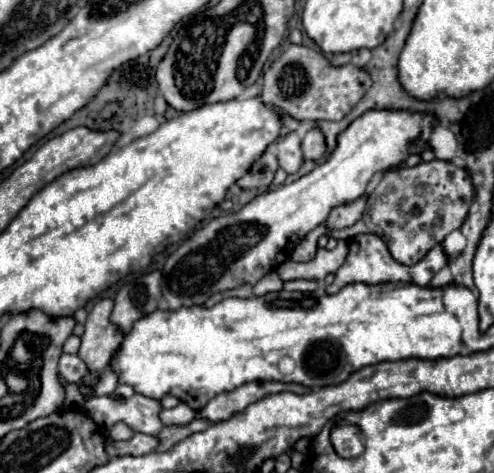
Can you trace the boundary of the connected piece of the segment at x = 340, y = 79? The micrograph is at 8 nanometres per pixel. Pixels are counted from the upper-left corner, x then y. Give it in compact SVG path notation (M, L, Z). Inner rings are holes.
M290 45L264 73L262 101L278 111L288 111L298 121L340 121L362 99L372 85L370 75L354 65L332 67L330 61L316 49Z

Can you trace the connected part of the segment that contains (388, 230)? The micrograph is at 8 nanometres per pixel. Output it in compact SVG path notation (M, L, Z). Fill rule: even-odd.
M434 159L416 167L400 167L396 171L386 171L380 183L370 191L364 215L352 227L340 231L326 231L326 227L322 225L320 229L322 235L330 235L336 239L350 239L362 233L380 235L380 239L384 239L392 257L398 263L412 265L418 263L436 243L442 243L450 231L460 229L462 221L468 215L472 199L474 187L470 181L470 173L450 161Z

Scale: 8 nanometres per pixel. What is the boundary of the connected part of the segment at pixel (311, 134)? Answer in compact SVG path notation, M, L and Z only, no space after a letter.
M310 129L306 133L306 137L302 139L302 153L304 159L320 159L326 151L326 143L324 143L324 135L320 133L320 129Z

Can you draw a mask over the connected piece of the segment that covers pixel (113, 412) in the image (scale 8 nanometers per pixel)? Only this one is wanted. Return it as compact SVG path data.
M138 393L130 399L116 399L114 395L92 397L86 401L84 409L102 427L112 427L114 423L124 421L134 431L148 435L158 435L162 429L162 423L158 419L160 401Z

